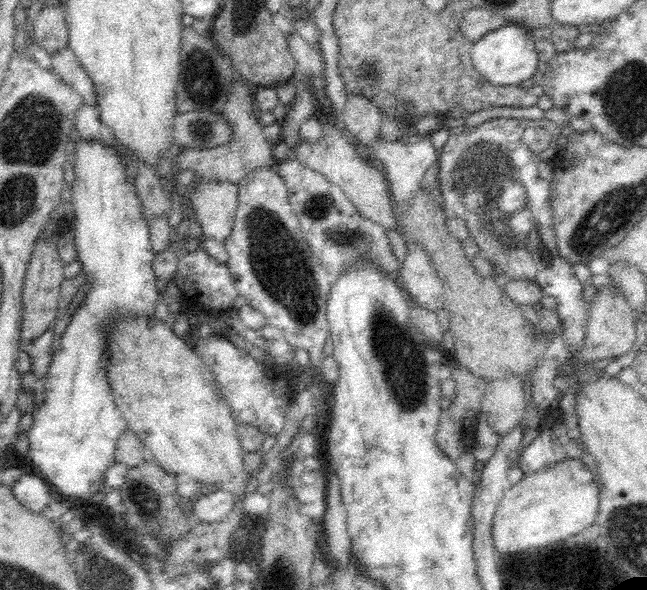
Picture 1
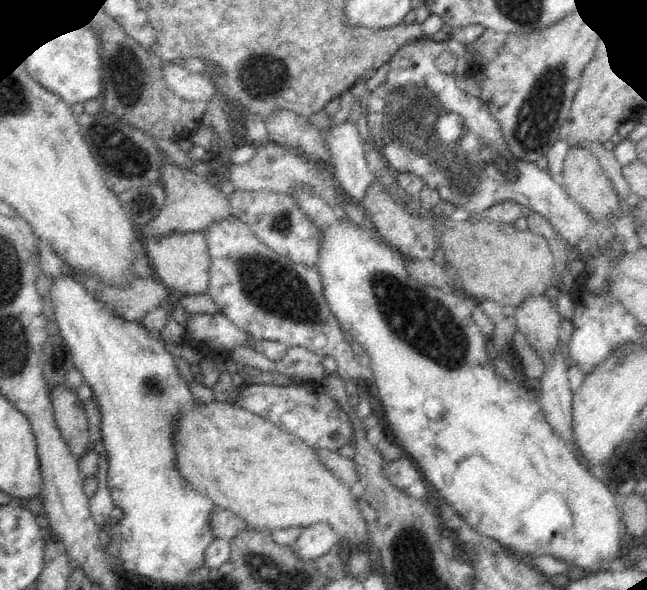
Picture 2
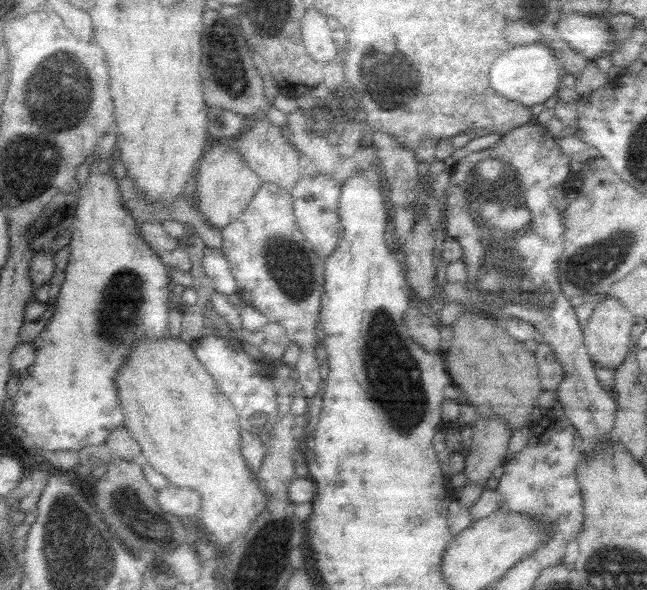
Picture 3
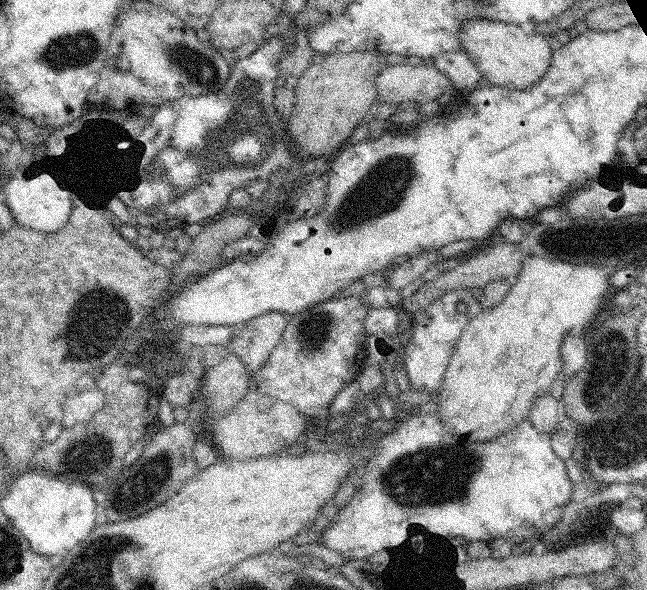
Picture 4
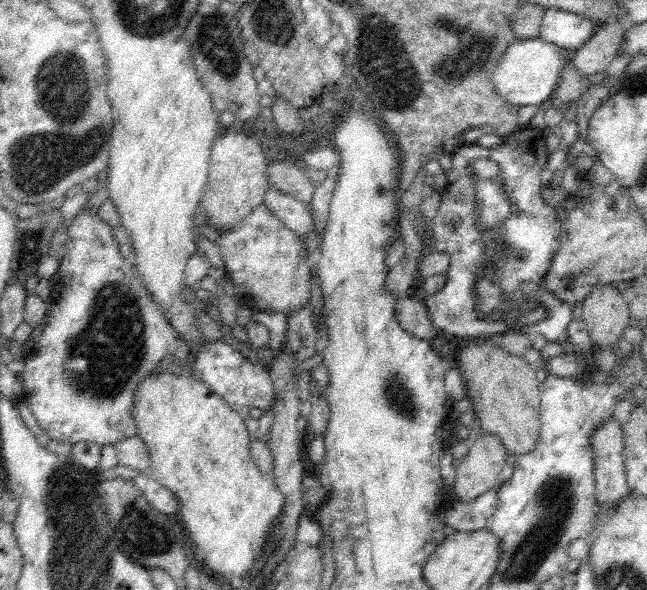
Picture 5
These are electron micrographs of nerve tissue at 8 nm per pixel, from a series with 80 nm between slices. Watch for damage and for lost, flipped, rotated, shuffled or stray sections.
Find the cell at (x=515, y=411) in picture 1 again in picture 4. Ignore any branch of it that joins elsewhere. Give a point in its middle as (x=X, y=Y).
(x=398, y=83)

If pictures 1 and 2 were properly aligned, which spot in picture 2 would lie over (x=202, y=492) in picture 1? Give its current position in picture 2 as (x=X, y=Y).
(x=303, y=526)

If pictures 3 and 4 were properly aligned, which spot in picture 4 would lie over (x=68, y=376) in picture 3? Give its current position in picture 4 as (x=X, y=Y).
(x=500, y=497)

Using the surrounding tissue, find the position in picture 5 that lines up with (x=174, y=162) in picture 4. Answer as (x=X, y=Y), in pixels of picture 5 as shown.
(x=505, y=211)

